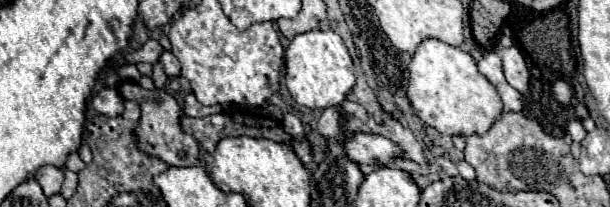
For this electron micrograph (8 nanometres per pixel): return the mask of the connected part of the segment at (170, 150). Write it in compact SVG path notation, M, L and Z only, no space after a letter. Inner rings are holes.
M124 81L118 87L118 91L122 99L130 99L140 105L140 119L138 119L138 129L134 129L134 135L138 137L138 149L142 153L162 159L168 165L176 165L176 167L196 165L198 151L200 151L198 141L180 129L180 105L170 93L166 93L164 89L148 91L134 81Z

